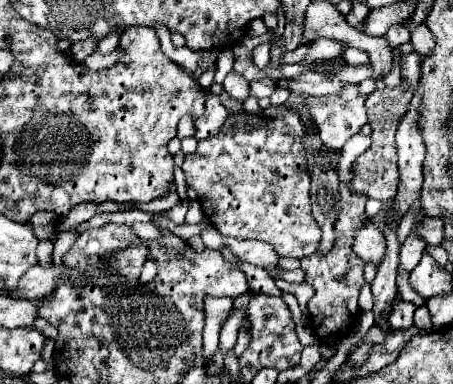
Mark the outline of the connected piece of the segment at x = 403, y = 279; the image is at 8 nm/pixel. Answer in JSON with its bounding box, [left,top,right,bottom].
[396,273,427,307]

